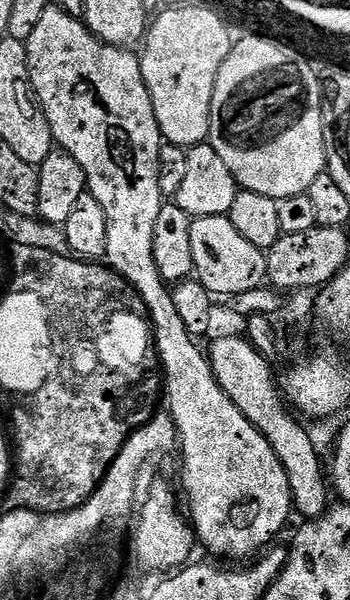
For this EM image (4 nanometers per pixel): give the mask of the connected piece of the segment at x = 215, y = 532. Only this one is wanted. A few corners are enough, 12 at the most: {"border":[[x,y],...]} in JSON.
{"border":[[79,18],[26,39],[52,141],[144,301],[197,541],[269,547],[285,466],[154,258],[166,199],[140,59]]}

